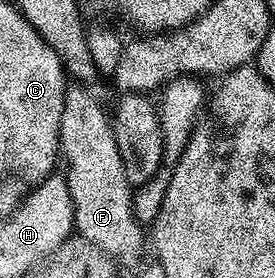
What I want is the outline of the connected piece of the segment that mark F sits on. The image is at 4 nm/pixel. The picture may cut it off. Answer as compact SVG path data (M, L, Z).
M80 83L65 88L60 124L60 152L63 164L68 164L66 176L74 211L72 223L75 232L94 247L109 257L125 259L143 247L146 229L135 217L134 189L126 179L122 155L118 155L109 110L104 110L84 89Z

